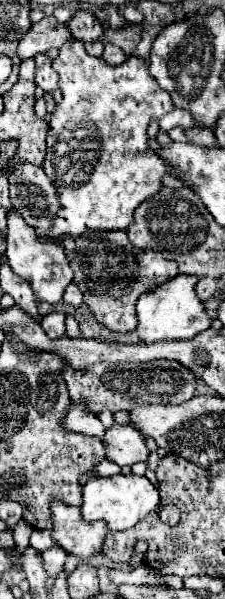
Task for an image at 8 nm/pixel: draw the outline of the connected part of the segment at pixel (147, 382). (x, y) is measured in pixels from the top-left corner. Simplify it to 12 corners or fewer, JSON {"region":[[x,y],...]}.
{"region":[[166,359],[62,365],[72,403],[100,415],[182,405],[198,379]]}

